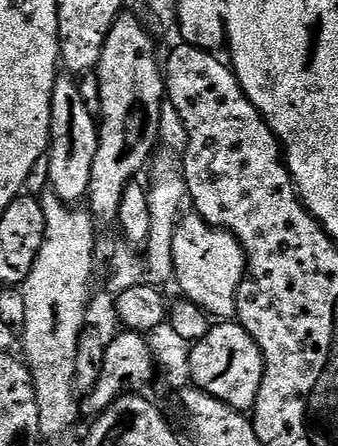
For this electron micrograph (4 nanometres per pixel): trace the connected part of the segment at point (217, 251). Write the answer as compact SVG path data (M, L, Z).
M185 214L173 235L172 257L174 281L185 298L219 320L230 321L237 316L238 289L246 273L246 256L233 234L208 226L196 214Z

